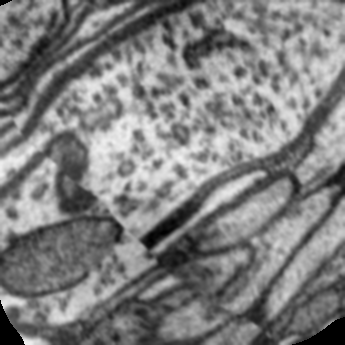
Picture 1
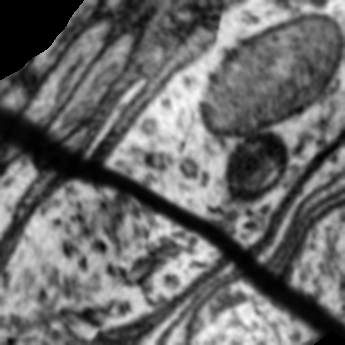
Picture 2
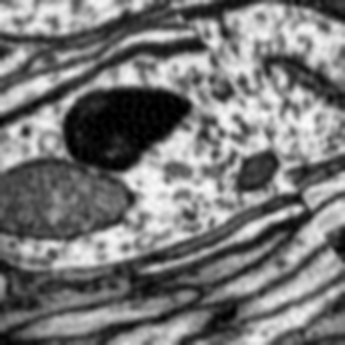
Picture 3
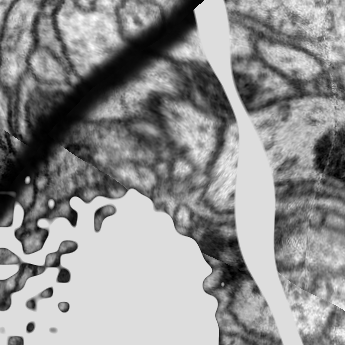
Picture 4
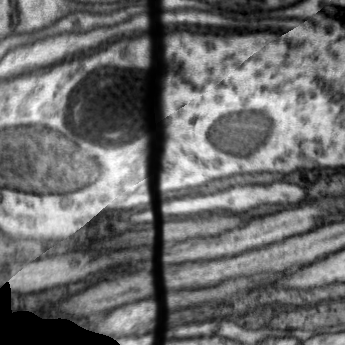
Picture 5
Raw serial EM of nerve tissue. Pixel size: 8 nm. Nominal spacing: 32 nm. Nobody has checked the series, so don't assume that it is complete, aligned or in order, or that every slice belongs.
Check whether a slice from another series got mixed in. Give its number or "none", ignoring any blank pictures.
4

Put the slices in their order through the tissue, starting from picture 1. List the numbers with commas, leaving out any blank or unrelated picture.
1, 2, 3, 5

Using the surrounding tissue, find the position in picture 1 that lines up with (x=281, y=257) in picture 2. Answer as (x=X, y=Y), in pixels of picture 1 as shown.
(x=44, y=60)

